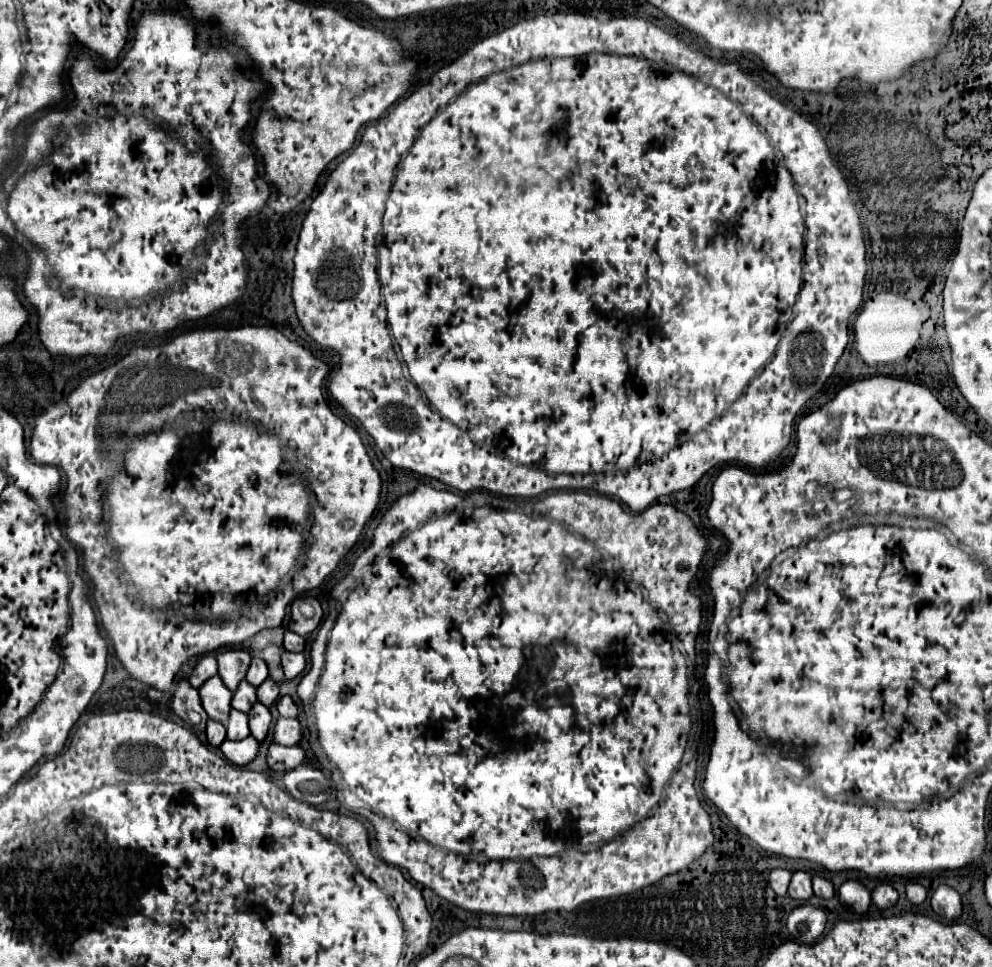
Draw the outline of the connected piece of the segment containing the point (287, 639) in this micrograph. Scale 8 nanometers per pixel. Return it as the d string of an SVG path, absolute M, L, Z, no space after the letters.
M288 630L288 632L284 634L284 648L286 648L288 652L302 652L302 650L304 650L304 638Z

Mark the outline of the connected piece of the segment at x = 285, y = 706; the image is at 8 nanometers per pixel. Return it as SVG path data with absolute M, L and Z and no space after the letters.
M282 696L278 700L278 712L282 718L298 718L298 706L290 696Z

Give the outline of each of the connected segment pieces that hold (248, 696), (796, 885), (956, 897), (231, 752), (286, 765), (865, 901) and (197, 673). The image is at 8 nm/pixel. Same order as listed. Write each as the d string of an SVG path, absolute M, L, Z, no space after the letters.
M246 680L238 686L234 698L232 698L232 708L240 712L250 712L252 704L256 704L256 688L252 688Z
M794 872L788 888L788 896L794 900L810 900L814 896L812 878L806 872Z
M940 886L932 894L930 904L932 904L932 910L946 920L956 920L962 914L960 894L954 888L948 888L948 886Z
M252 736L244 738L244 740L238 740L238 742L224 740L222 746L220 746L222 754L224 754L232 764L236 764L236 766L246 766L246 764L250 764L250 762L258 756L258 748L260 748L260 744L258 744Z
M272 744L268 750L268 766L270 770L284 774L296 766L300 766L306 758L306 752L300 746L280 746Z
M848 880L840 886L838 890L838 898L844 906L850 906L852 910L856 910L858 914L864 914L870 906L870 892L856 880Z
M208 654L208 656L202 656L190 676L190 684L198 690L206 680L210 680L212 676L218 674L218 664L216 664L216 656L214 654Z

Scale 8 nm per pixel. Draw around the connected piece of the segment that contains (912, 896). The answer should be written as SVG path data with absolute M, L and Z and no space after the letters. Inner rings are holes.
M910 884L906 888L906 896L912 904L922 904L926 900L926 890L920 884Z

